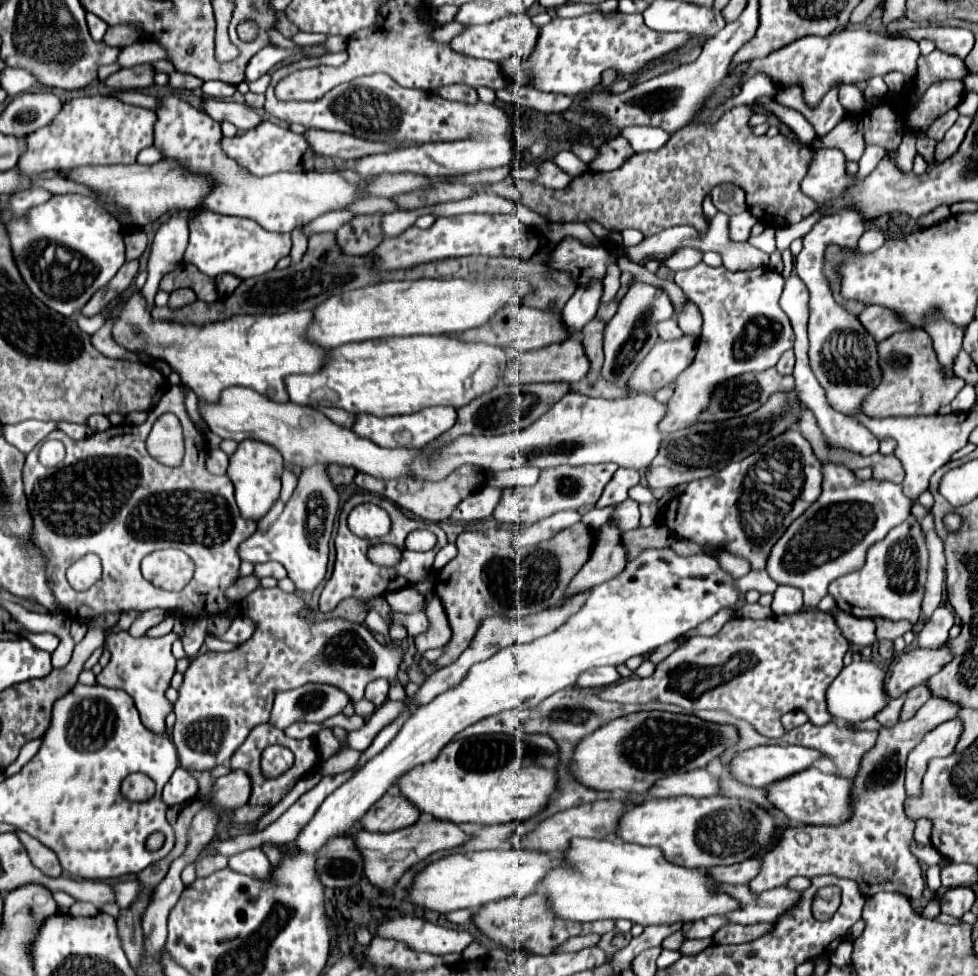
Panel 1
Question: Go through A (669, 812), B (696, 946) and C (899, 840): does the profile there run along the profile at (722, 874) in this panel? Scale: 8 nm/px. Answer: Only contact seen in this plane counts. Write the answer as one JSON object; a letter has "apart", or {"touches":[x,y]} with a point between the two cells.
{"A":{"touches":[728,864]},"B":"apart","C":{"touches":[758,870]}}

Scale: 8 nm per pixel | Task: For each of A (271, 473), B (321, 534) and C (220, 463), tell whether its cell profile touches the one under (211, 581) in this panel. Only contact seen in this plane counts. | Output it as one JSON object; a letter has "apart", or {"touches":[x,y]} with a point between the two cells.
{"A":{"touches":[236,502]},"B":{"touches":[240,544]},"C":{"touches":[208,470]}}

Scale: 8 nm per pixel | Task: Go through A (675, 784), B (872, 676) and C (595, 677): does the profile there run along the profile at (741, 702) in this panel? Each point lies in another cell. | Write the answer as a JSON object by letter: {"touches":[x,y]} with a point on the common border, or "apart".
{"A":"apart","B":{"touches":[825,694]},"C":{"touches":[608,686]}}

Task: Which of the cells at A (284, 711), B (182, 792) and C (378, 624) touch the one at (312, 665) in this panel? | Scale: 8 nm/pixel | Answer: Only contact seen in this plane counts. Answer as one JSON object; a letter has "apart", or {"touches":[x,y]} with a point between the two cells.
{"A":{"touches":[302,686]},"B":{"touches":[186,769]},"C":{"touches":[368,628]}}

